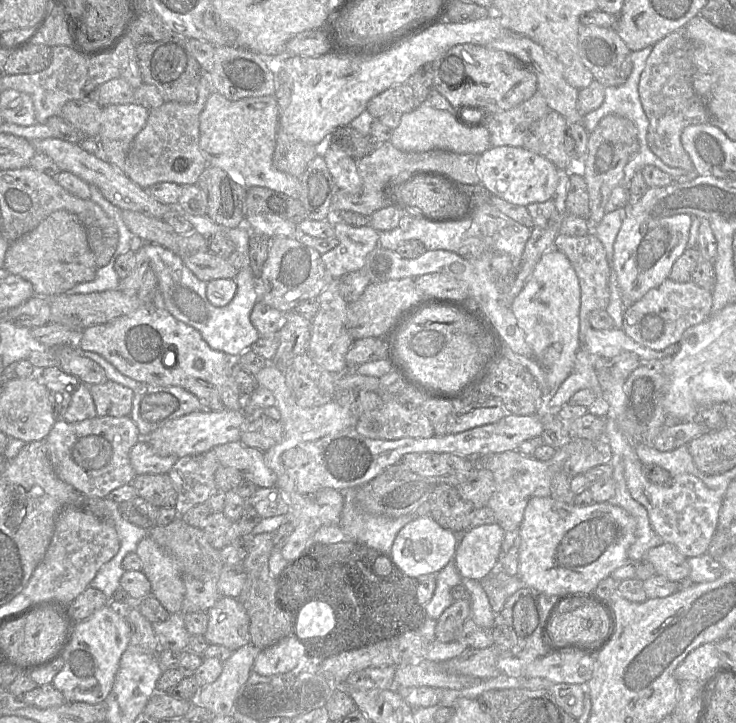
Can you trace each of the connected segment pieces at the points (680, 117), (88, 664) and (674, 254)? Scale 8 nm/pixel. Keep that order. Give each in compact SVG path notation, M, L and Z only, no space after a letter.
M684 29L658 41L649 55L639 82L639 97L648 118L647 144L666 165L694 171L694 165L681 144L681 133L690 125L711 124L710 114L693 88L692 44Z
M109 605L103 606L87 619L74 623L70 640L62 656L64 661L63 668L53 678L51 684L63 694L66 702L98 704L105 701L112 689L121 656L127 649L129 641L130 628L127 619L115 613Z
M631 202L623 209L625 210L625 216L614 243L613 263L622 302L628 308L641 299L650 289L658 287L664 280L669 278L674 262L687 249L693 217L688 214L678 214L664 218L655 218L646 213L633 215L631 214Z

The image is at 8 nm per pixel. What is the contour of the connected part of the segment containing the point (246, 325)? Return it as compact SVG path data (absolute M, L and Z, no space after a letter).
M240 226L226 230L227 238L230 239L239 253L247 256L247 263L242 267L234 277L237 285L236 293L229 304L224 307L213 306L206 296L207 283L199 280L193 272L185 265L182 258L171 250L157 244L143 244L144 251L149 258L149 267L153 270L157 277L158 286L163 296L163 300L167 310L179 321L196 329L204 339L204 341L213 349L221 351L230 358L237 359L243 352L249 350L251 346L259 339L259 334L256 328L250 321L251 310L254 305L260 300L259 293L255 288L253 274L249 264L249 242L252 233L246 226Z

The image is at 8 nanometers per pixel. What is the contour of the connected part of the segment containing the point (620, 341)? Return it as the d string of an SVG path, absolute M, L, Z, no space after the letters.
M591 328L585 336L582 348L603 359L611 359L622 352L635 353L642 362L663 358L662 351L640 345L627 336L623 329L617 328L608 330Z

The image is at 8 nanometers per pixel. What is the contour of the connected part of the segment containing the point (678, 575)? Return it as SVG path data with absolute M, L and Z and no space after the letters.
M669 543L649 549L644 560L653 565L656 574L664 576L672 582L679 582L687 578L690 573L688 558Z

